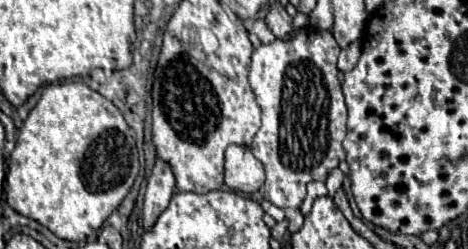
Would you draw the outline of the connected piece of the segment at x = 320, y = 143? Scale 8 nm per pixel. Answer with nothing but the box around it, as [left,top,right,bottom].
[249,25,347,209]

